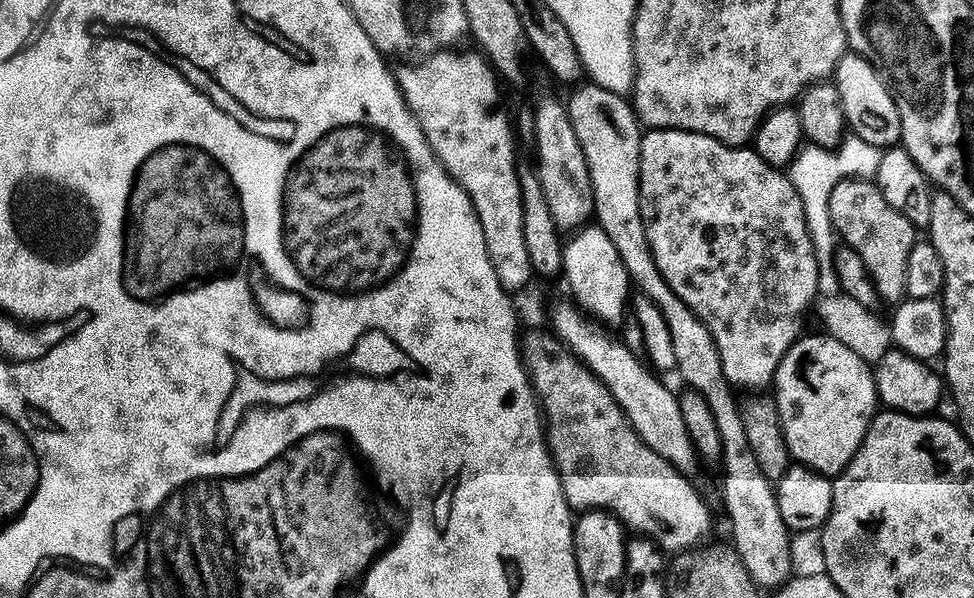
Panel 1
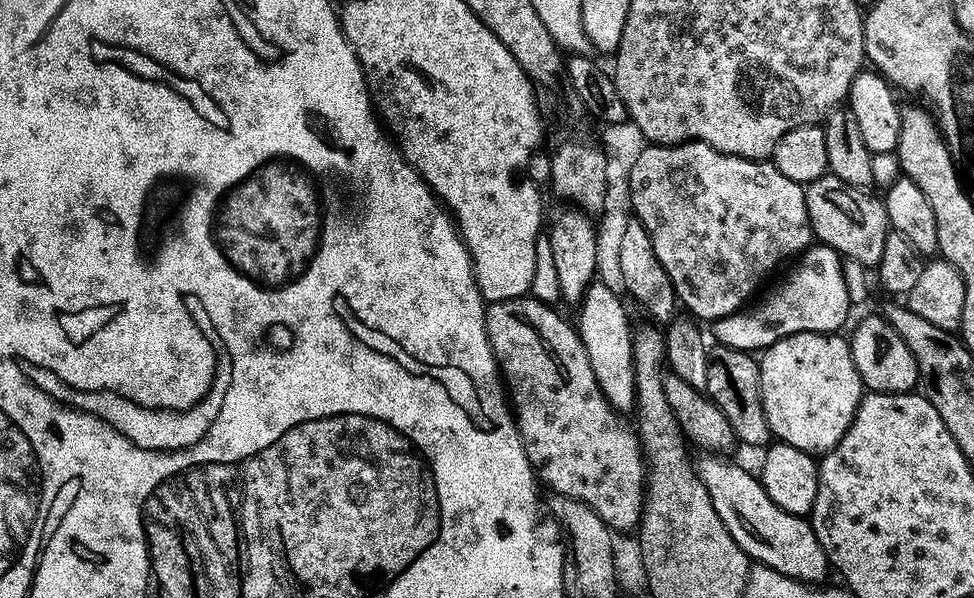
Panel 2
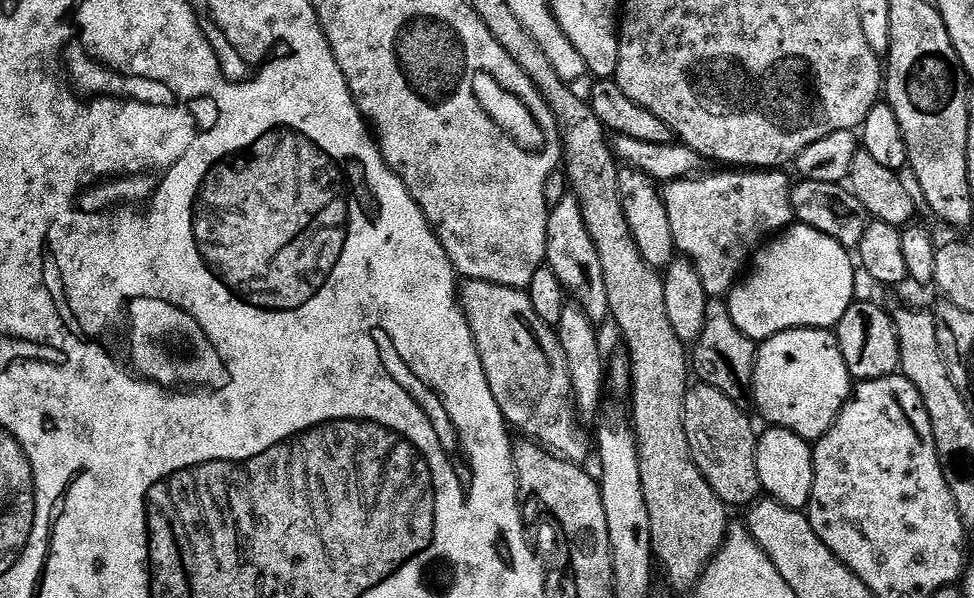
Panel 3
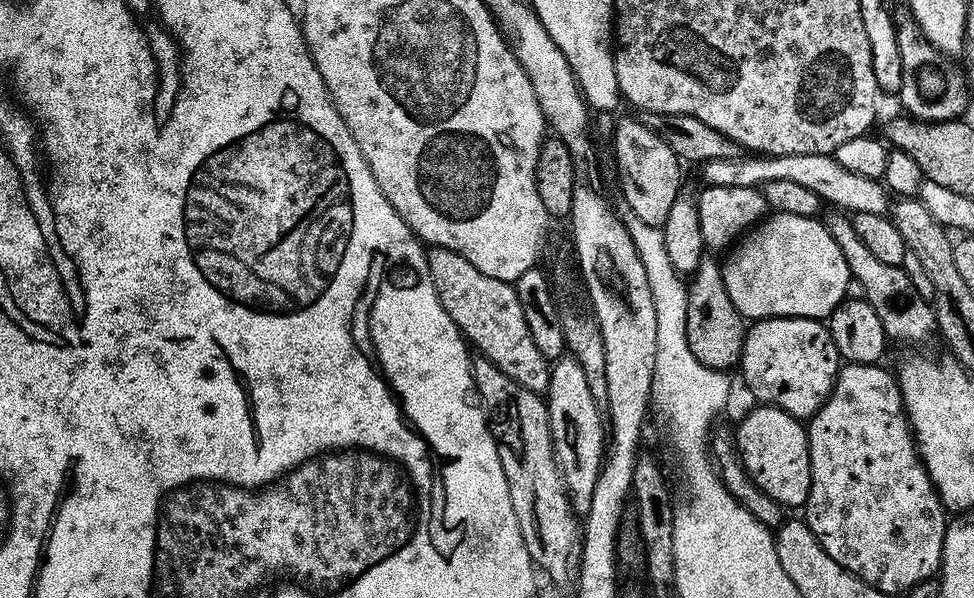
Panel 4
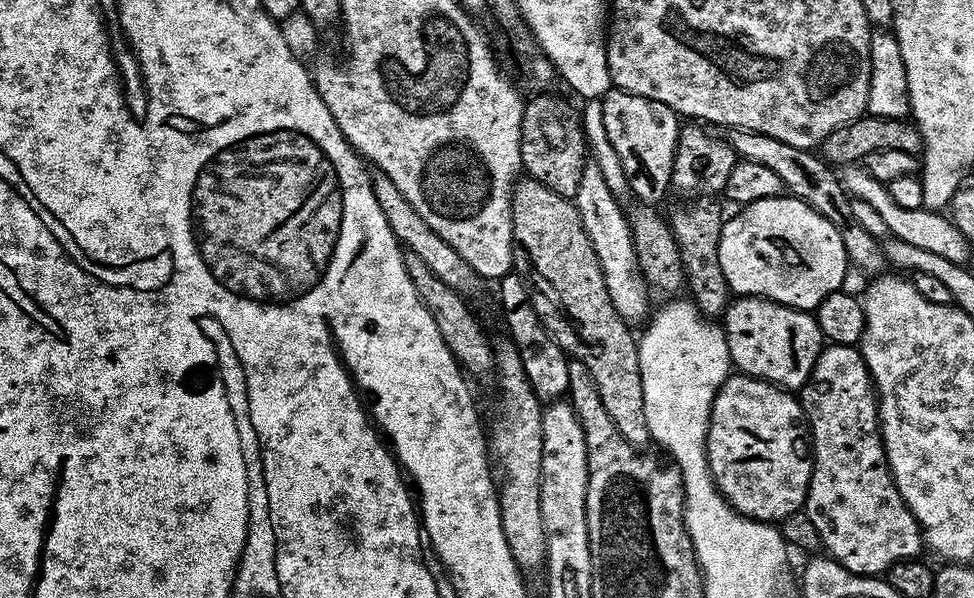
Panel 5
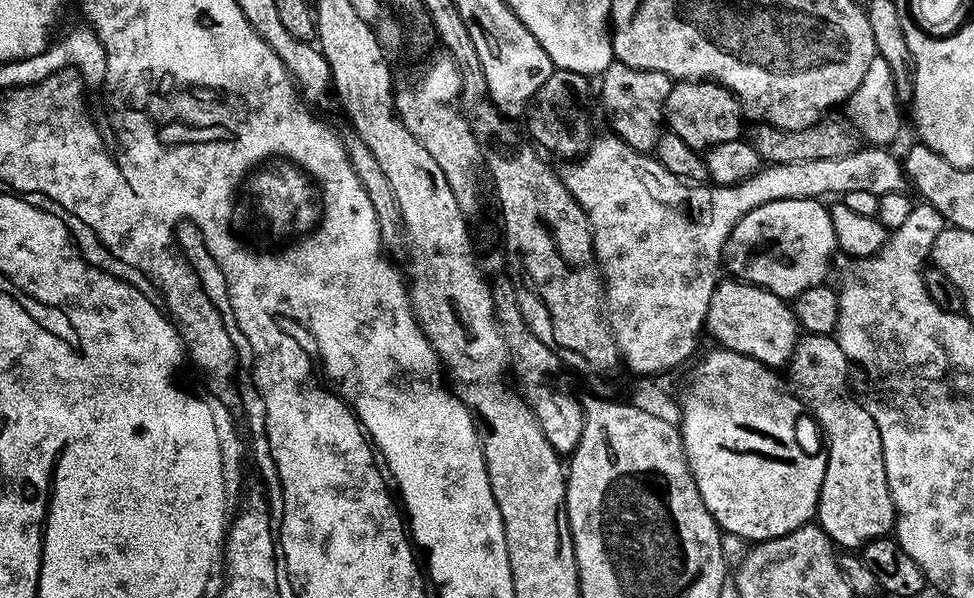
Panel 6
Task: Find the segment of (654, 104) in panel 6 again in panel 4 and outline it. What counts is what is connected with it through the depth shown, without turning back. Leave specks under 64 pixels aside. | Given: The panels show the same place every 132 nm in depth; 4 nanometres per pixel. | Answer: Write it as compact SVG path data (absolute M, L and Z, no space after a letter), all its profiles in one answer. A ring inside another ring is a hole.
M643 119L620 120L612 132L612 150L616 154L616 164L620 167L620 188L624 191L624 204L642 222L650 222L650 226L661 227L670 214L670 206L674 206L674 198L681 195L680 168L674 150L662 142L662 138L654 129L648 127Z

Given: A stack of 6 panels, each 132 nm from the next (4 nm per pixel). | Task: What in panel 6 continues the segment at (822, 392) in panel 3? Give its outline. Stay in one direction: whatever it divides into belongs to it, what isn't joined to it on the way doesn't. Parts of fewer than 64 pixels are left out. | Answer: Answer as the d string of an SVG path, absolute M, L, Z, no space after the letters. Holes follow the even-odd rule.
M724 278L717 283L710 298L706 328L709 333L712 331L721 349L749 356L777 370L791 361L798 343L798 321L789 301L757 284L735 278Z

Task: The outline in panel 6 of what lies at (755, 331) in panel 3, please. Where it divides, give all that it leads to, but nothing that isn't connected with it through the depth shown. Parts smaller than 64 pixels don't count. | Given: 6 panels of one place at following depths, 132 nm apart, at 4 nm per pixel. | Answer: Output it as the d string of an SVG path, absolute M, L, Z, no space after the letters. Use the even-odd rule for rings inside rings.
M771 200L752 208L737 220L726 248L726 268L733 277L772 292L795 298L802 290L825 283L828 264L824 259L834 252L827 227L816 225L816 212L806 200Z

